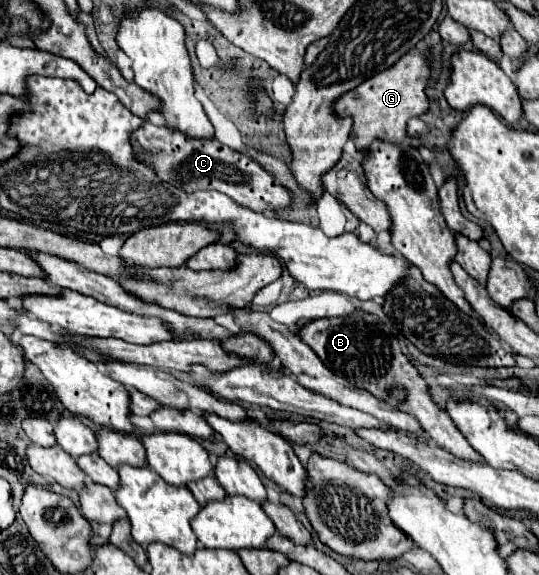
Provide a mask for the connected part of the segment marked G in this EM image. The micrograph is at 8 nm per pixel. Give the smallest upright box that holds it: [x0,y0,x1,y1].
[333,49,429,153]

